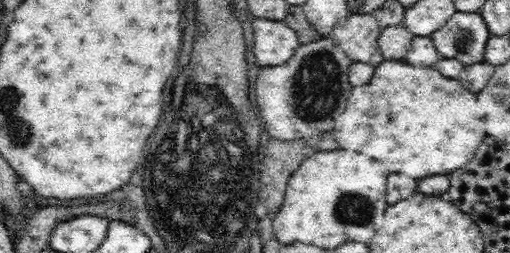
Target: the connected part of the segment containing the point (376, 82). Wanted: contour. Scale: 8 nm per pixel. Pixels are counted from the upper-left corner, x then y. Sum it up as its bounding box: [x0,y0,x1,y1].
[332,59,487,178]

